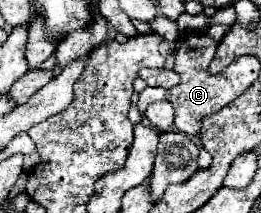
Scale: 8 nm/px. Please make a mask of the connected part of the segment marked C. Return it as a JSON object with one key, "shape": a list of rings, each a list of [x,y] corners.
{"shape":[[[196,30],[192,32],[182,32],[178,42],[176,42],[176,64],[174,64],[174,72],[180,74],[180,84],[168,90],[168,102],[174,104],[174,126],[188,134],[188,136],[196,136],[200,132],[202,120],[214,112],[218,112],[220,108],[224,108],[226,104],[230,104],[234,98],[238,98],[240,90],[238,90],[238,76],[228,76],[230,70],[224,70],[220,74],[210,74],[208,66],[214,58],[218,42],[212,40],[206,34],[200,34]]]}

